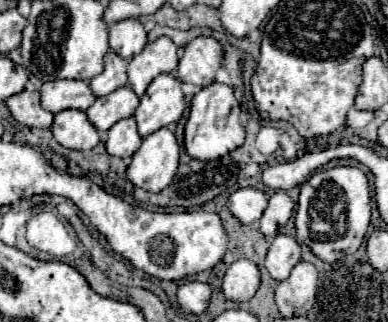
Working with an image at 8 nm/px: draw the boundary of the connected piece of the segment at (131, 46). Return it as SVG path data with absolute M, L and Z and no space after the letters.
M126 18L110 26L110 50L130 60L148 44L148 32L138 18Z

